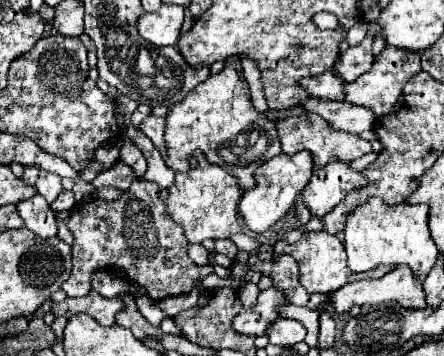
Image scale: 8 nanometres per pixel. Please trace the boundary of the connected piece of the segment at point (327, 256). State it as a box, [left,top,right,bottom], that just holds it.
[273,232,395,294]

